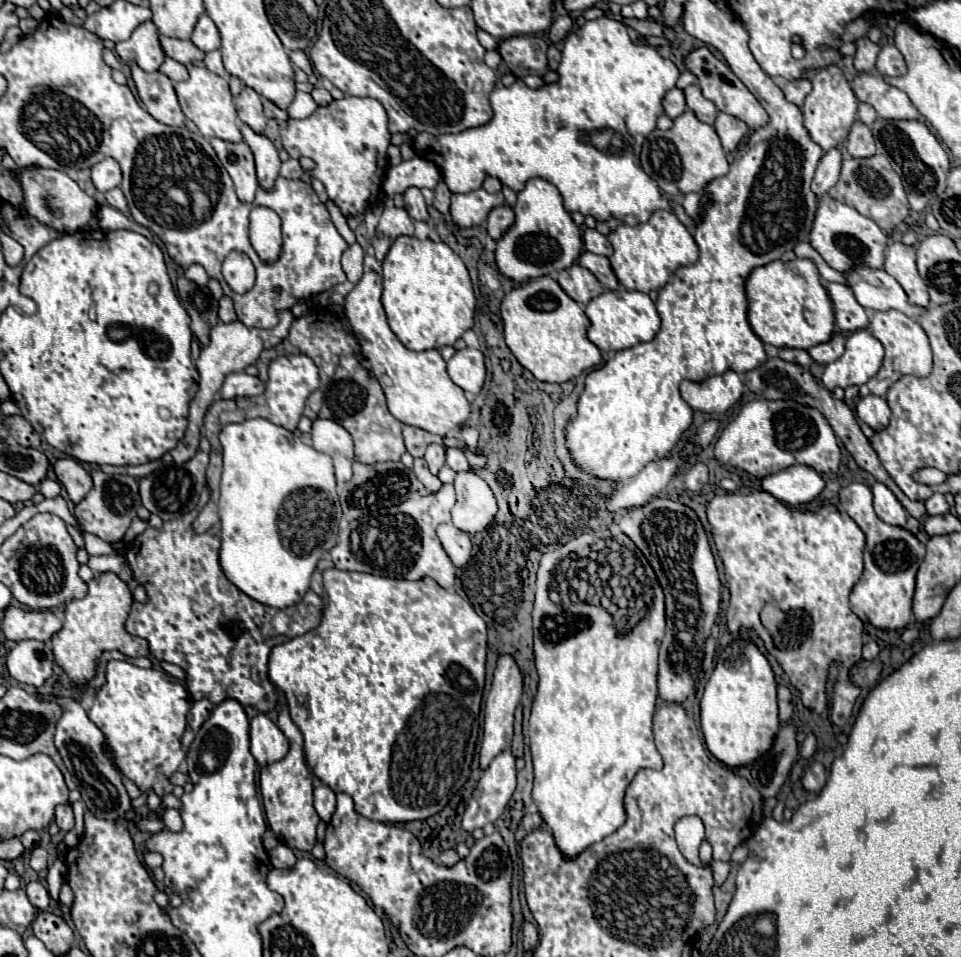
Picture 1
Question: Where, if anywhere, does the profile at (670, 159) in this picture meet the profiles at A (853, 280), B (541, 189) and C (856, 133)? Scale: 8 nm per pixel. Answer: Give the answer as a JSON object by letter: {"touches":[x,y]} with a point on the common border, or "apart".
{"A":"apart","B":"apart","C":"apart"}

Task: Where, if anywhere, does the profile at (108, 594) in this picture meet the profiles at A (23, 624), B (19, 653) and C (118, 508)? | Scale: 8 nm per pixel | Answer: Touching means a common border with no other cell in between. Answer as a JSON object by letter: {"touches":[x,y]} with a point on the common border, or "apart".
{"A":{"touches":[57,631]},"B":{"touches":[52,653]},"C":"apart"}

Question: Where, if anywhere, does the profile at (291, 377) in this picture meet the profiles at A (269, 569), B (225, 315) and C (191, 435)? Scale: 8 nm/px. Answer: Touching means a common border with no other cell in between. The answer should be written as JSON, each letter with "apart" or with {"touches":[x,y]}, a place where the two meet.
{"A":{"touches":[221,451]},"B":"apart","C":{"touches":[210,405]}}

